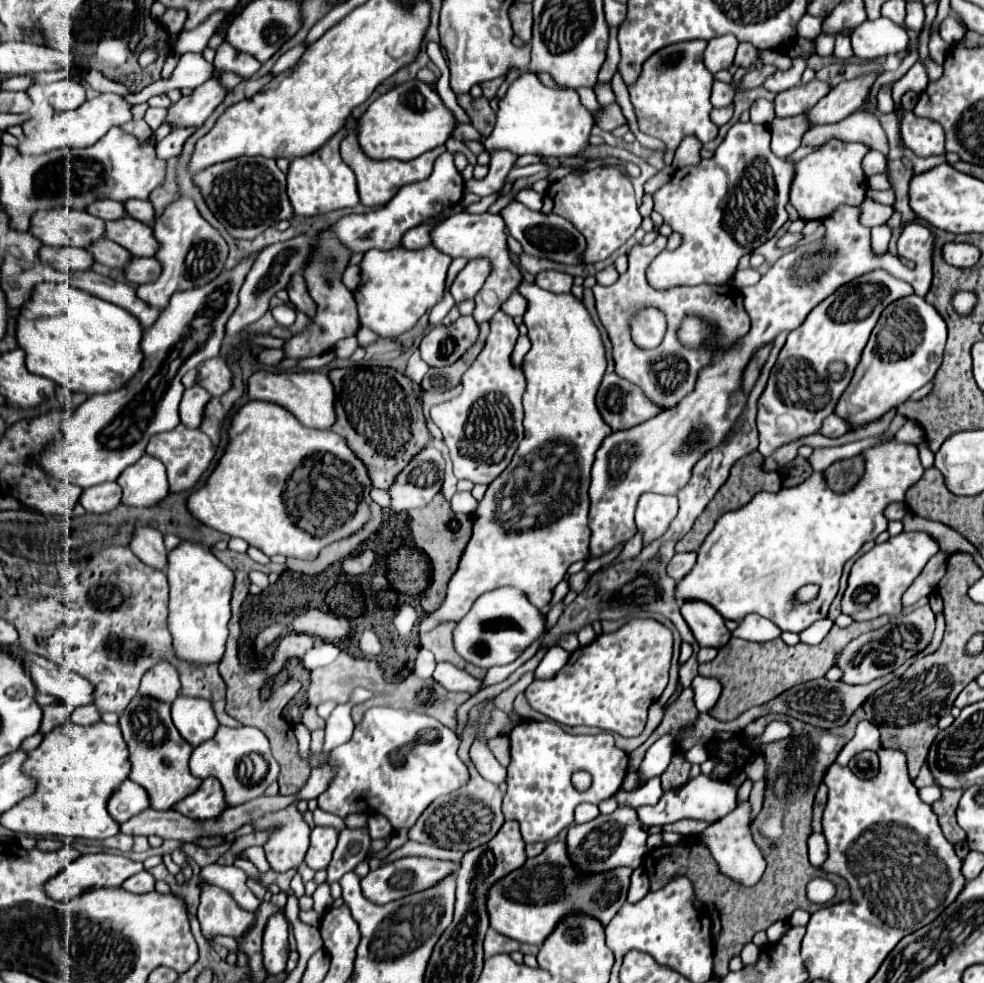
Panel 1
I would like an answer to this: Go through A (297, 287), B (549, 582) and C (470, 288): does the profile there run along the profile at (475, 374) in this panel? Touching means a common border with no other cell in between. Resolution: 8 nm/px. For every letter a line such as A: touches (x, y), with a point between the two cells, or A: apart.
A: apart
B: touches (522, 427)
C: apart

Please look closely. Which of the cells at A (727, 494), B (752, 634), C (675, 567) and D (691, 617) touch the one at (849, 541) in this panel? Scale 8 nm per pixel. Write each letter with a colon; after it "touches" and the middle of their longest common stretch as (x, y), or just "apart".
A: touches (735, 509)
B: touches (763, 617)
C: touches (690, 569)
D: touches (708, 604)

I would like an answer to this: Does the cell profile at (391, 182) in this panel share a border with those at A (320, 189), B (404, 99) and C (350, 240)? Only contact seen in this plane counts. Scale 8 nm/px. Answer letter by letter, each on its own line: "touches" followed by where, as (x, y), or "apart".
A: touches (349, 167)
B: touches (389, 158)
C: touches (408, 184)

